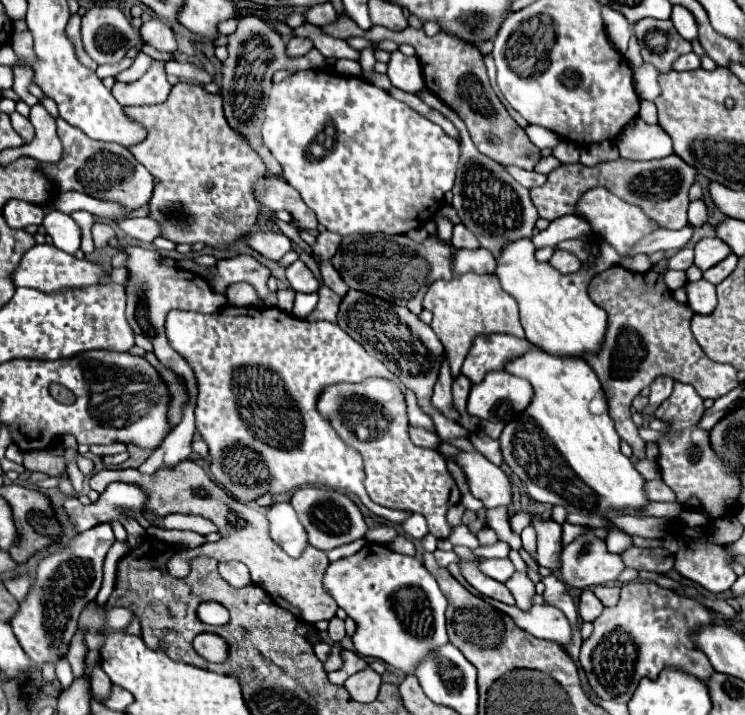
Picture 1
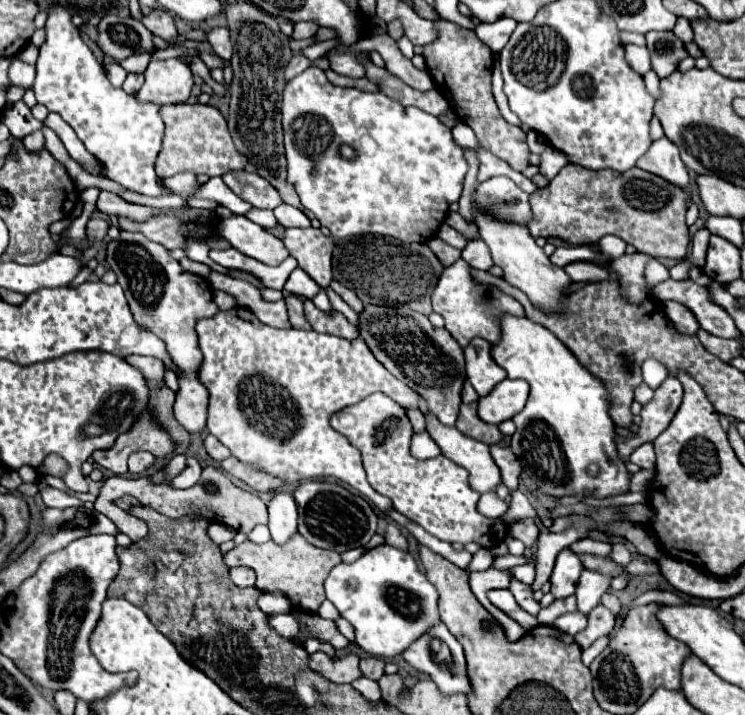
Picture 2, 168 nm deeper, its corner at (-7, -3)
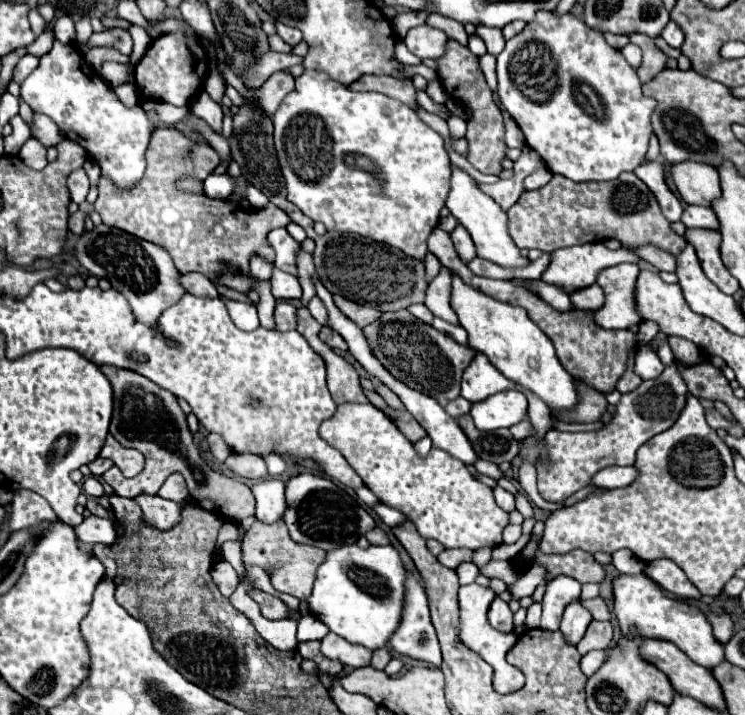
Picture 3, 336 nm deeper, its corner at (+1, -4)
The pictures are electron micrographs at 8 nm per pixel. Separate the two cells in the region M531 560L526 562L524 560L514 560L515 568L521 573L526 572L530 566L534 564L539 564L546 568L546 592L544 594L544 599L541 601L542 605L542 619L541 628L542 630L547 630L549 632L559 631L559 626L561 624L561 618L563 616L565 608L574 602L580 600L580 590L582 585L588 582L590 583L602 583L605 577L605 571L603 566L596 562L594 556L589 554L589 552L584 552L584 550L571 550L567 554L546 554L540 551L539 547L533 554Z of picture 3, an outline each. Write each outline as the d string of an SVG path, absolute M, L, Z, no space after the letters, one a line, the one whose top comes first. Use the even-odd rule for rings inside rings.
M539 547L533 554L531 560L514 560L515 568L521 573L526 572L530 566L539 564L546 568L545 584L551 582L560 575L575 578L579 584L602 583L605 577L603 566L596 562L594 556L584 550L571 550L567 554L546 554L540 551Z
M560 575L546 583L542 605L541 628L549 632L559 631L565 608L580 600L582 585L570 576Z

